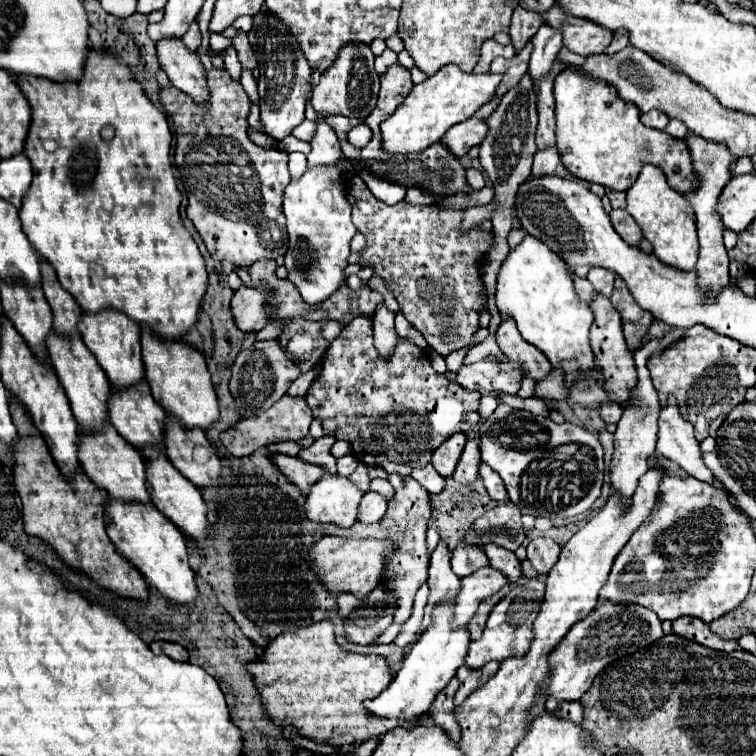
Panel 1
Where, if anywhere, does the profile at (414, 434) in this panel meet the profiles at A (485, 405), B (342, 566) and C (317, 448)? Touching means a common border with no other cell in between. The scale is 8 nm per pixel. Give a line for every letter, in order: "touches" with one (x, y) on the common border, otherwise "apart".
A: touches (478, 407)
B: apart
C: touches (331, 434)

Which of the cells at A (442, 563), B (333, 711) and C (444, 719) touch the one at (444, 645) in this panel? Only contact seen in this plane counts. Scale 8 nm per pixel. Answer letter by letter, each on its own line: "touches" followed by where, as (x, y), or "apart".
A: touches (432, 610)
B: touches (388, 717)
C: touches (438, 693)

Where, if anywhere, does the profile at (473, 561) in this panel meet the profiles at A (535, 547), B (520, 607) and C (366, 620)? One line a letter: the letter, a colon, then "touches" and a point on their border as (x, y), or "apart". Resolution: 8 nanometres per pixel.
A: apart
B: apart
C: apart

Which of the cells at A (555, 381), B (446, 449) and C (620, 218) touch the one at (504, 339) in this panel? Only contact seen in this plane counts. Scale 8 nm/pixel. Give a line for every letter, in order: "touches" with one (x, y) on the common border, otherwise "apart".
A: touches (545, 377)
B: apart
C: apart

